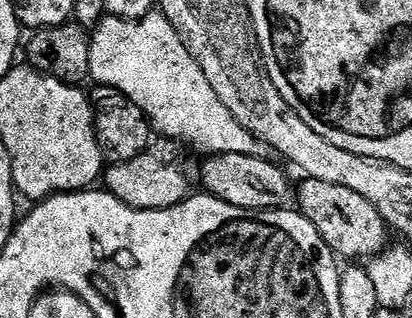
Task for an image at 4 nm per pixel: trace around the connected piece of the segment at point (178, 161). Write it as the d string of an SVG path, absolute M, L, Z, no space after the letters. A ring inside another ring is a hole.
M156 138L147 150L124 163L115 161L106 168L105 187L111 194L137 211L160 211L176 207L192 194L191 179L187 176L184 148L174 139Z

